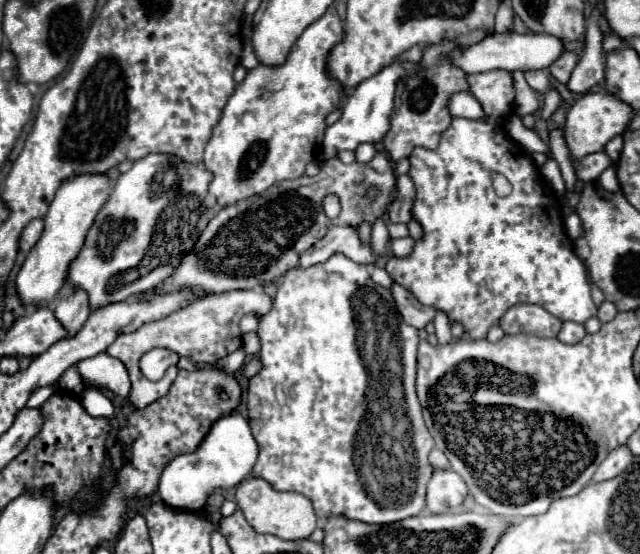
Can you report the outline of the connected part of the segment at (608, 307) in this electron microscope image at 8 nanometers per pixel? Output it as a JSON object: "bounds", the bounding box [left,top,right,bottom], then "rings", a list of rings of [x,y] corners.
{"bounds":[598,302,618,322],"rings":[[[604,302],[600,308],[598,308],[598,320],[600,322],[610,322],[614,316],[618,314],[616,306],[612,302]]]}

